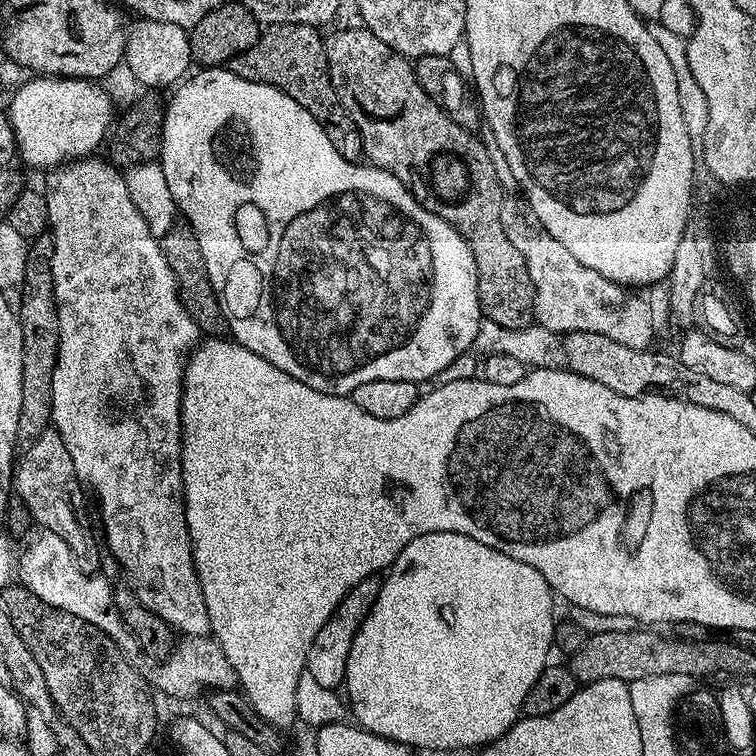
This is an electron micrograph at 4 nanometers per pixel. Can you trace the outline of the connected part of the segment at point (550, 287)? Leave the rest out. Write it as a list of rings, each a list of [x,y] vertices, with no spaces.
[[[505,195],[502,202],[502,230],[506,230],[506,238],[526,258],[526,270],[530,270],[530,282],[534,282],[534,317],[535,323],[546,330],[557,334],[570,332],[589,332],[590,334],[606,334],[606,338],[614,338],[614,342],[622,342],[622,346],[631,348],[648,348],[654,333],[650,322],[650,310],[647,299],[640,296],[639,291],[631,287],[615,284],[610,278],[602,278],[598,270],[590,270],[590,266],[582,266],[562,242],[555,240],[553,236],[540,225],[540,219],[532,213],[527,200],[519,195]]]

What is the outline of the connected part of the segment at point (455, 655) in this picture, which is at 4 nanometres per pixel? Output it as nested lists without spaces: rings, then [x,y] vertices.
[[[427,532],[418,538],[414,538],[398,554],[398,558],[394,561],[391,568],[387,569],[380,586],[378,598],[374,602],[370,614],[364,619],[364,625],[358,630],[358,634],[354,638],[354,646],[350,646],[350,658],[346,660],[346,674],[344,675],[343,687],[345,689],[348,688],[346,700],[350,705],[351,715],[352,712],[356,715],[356,718],[354,718],[355,723],[366,731],[381,735],[382,738],[390,738],[394,742],[407,744],[413,750],[419,750],[419,748],[425,748],[428,752],[452,752],[455,748],[476,748],[476,750],[480,750],[486,744],[493,744],[495,740],[502,738],[506,734],[508,728],[521,719],[524,710],[524,699],[526,694],[530,694],[530,686],[534,686],[534,682],[538,682],[538,674],[542,674],[542,670],[548,667],[550,663],[548,651],[553,651],[557,625],[557,621],[555,619],[552,620],[552,600],[554,601],[552,589],[548,587],[546,578],[542,578],[542,574],[538,574],[538,570],[534,570],[534,566],[526,566],[526,562],[518,562],[518,558],[510,558],[510,554],[502,554],[482,542],[474,542],[474,538],[466,538],[466,534],[458,534],[457,532]]]

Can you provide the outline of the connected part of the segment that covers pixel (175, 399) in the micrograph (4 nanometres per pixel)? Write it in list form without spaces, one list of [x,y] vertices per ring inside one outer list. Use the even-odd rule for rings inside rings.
[[[81,158],[81,159],[79,159],[79,160],[70,160],[70,161],[67,161],[67,162],[65,162],[65,163],[63,163],[63,164],[60,164],[60,165],[58,165],[58,166],[57,166],[57,168],[53,168],[53,169],[51,169],[51,171],[49,171],[49,172],[48,172],[48,173],[47,173],[47,175],[45,175],[45,176],[48,176],[48,177],[46,177],[46,178],[45,178],[45,180],[44,180],[44,185],[42,185],[42,191],[43,191],[43,194],[44,194],[44,197],[45,197],[45,198],[46,198],[46,206],[47,206],[47,207],[48,207],[48,228],[49,228],[49,229],[50,229],[50,235],[51,235],[51,238],[52,238],[52,241],[53,241],[53,242],[54,242],[54,254],[53,254],[53,255],[52,255],[52,281],[53,281],[53,282],[54,282],[54,294],[55,294],[55,295],[56,295],[56,313],[57,313],[57,314],[58,314],[58,338],[59,338],[59,339],[60,339],[60,341],[59,341],[59,342],[58,342],[58,354],[57,354],[57,364],[56,364],[56,365],[55,365],[55,366],[54,366],[54,374],[53,374],[53,382],[52,382],[52,383],[51,383],[51,384],[50,384],[50,390],[51,390],[51,391],[52,391],[52,414],[51,414],[51,423],[50,423],[50,424],[51,424],[51,427],[52,427],[52,428],[53,428],[53,429],[54,429],[54,430],[55,430],[55,431],[56,431],[56,432],[57,432],[57,433],[58,433],[58,434],[59,434],[59,436],[60,436],[60,437],[61,437],[61,438],[62,438],[62,442],[66,442],[66,450],[67,450],[67,451],[68,451],[68,453],[69,453],[69,454],[70,454],[70,458],[71,458],[71,459],[72,459],[72,461],[73,461],[73,462],[74,462],[74,470],[75,470],[75,471],[76,471],[76,478],[77,478],[77,480],[79,480],[79,481],[80,481],[80,483],[81,483],[81,485],[83,485],[83,487],[84,487],[84,488],[85,488],[85,489],[88,489],[88,490],[91,490],[91,488],[93,488],[93,490],[94,490],[94,491],[96,491],[96,504],[97,504],[97,506],[98,506],[98,507],[100,507],[100,524],[101,524],[101,526],[102,526],[102,527],[104,527],[104,540],[105,540],[105,541],[104,541],[104,540],[103,540],[103,543],[104,543],[104,544],[105,544],[105,545],[106,545],[106,548],[107,548],[107,544],[106,544],[106,543],[108,543],[108,548],[109,548],[109,550],[110,550],[110,551],[112,551],[112,553],[110,553],[110,556],[111,556],[111,559],[112,559],[112,560],[113,560],[113,561],[115,561],[115,563],[116,563],[116,564],[117,564],[117,565],[119,565],[119,567],[120,567],[120,568],[121,568],[121,569],[122,569],[122,572],[123,572],[123,575],[124,575],[124,576],[125,576],[125,577],[126,577],[126,580],[127,580],[127,583],[128,583],[128,584],[130,584],[130,585],[131,585],[131,587],[132,587],[132,590],[133,590],[133,592],[134,592],[134,594],[135,594],[135,595],[136,595],[136,596],[137,596],[137,598],[138,598],[138,601],[139,601],[139,602],[140,602],[140,603],[141,603],[141,604],[142,604],[142,606],[144,606],[144,607],[145,607],[145,608],[146,608],[146,610],[150,610],[150,611],[153,611],[153,612],[154,612],[154,614],[156,614],[156,615],[157,615],[157,616],[158,616],[158,618],[159,618],[159,619],[160,619],[160,620],[164,620],[164,621],[166,621],[166,623],[168,623],[168,624],[169,624],[169,625],[170,625],[170,627],[172,627],[172,629],[174,629],[174,630],[175,630],[175,631],[176,631],[176,632],[177,632],[177,633],[180,633],[180,634],[183,634],[183,635],[184,635],[184,636],[185,636],[185,637],[190,637],[190,636],[206,636],[206,635],[209,635],[209,633],[211,633],[211,631],[212,631],[212,623],[211,623],[211,622],[210,622],[210,614],[209,614],[209,613],[208,613],[208,611],[207,611],[207,610],[206,610],[206,598],[202,598],[202,586],[201,586],[201,585],[200,585],[200,583],[199,583],[199,582],[198,582],[198,574],[197,574],[197,573],[196,573],[196,567],[195,567],[195,566],[194,566],[194,558],[193,558],[193,557],[192,557],[192,543],[191,543],[191,542],[190,542],[190,530],[189,530],[189,529],[188,529],[188,527],[187,527],[187,526],[186,526],[186,506],[185,506],[185,505],[184,505],[184,479],[183,479],[183,478],[182,478],[182,418],[181,418],[181,417],[180,417],[180,415],[181,415],[181,414],[182,414],[182,390],[183,390],[183,389],[184,389],[184,368],[185,368],[185,367],[186,367],[186,365],[187,365],[187,364],[188,364],[188,357],[189,357],[189,355],[190,355],[190,353],[191,353],[191,351],[192,351],[192,349],[193,349],[193,348],[195,348],[195,347],[196,347],[196,345],[197,345],[197,343],[198,343],[198,341],[199,341],[199,340],[200,340],[200,339],[201,339],[201,336],[202,336],[202,333],[201,333],[201,331],[200,331],[200,327],[198,327],[198,325],[197,325],[197,324],[196,324],[196,323],[195,323],[195,322],[194,322],[194,318],[190,318],[190,314],[189,314],[189,313],[188,313],[188,311],[187,311],[187,310],[186,310],[186,309],[184,309],[184,303],[183,303],[183,302],[181,302],[181,301],[180,301],[180,289],[179,289],[179,288],[177,288],[177,287],[176,287],[176,279],[175,279],[175,278],[174,278],[174,274],[173,274],[173,273],[172,273],[172,271],[171,271],[171,270],[170,270],[170,266],[169,266],[169,265],[168,265],[168,263],[167,263],[167,262],[166,262],[166,258],[165,258],[165,257],[164,257],[164,250],[163,250],[163,247],[162,247],[162,244],[161,244],[161,241],[160,241],[160,240],[159,240],[159,239],[156,239],[156,238],[155,238],[155,237],[153,237],[153,236],[152,236],[152,234],[151,234],[151,232],[150,232],[150,228],[149,228],[149,227],[148,227],[148,226],[147,226],[147,224],[146,224],[146,220],[145,220],[145,219],[144,219],[144,218],[142,218],[142,214],[140,214],[140,213],[139,213],[139,212],[138,212],[138,207],[136,207],[136,206],[134,206],[134,201],[133,201],[133,199],[132,199],[132,198],[130,198],[130,193],[129,193],[129,191],[128,191],[128,189],[127,189],[127,182],[126,182],[126,180],[125,180],[125,173],[124,173],[124,172],[123,172],[123,171],[121,171],[121,169],[119,169],[119,168],[117,168],[117,167],[116,167],[116,165],[115,165],[115,164],[110,164],[110,163],[108,163],[108,161],[107,161],[107,159],[104,159],[104,158],[100,158],[100,160],[92,160],[92,159],[96,159],[96,158]]]

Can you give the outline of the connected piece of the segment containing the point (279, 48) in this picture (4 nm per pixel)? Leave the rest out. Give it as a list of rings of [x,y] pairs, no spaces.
[[[273,23],[271,27],[265,27],[257,41],[248,50],[243,50],[242,53],[227,62],[226,66],[231,72],[238,74],[238,78],[246,78],[246,82],[258,82],[266,86],[274,86],[278,90],[282,90],[290,98],[294,98],[294,102],[298,102],[298,106],[302,106],[324,127],[330,142],[338,150],[338,154],[342,154],[347,160],[359,161],[364,155],[362,138],[360,137],[360,131],[356,128],[356,123],[342,106],[342,102],[332,85],[332,79],[328,73],[326,54],[324,53],[325,37],[323,35],[319,36],[316,33],[319,31],[311,24]]]

